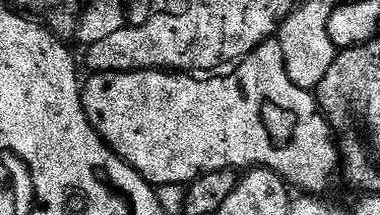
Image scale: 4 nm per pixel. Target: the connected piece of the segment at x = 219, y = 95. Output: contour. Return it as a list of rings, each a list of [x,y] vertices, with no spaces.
[[[269,39],[261,42],[256,49],[253,49],[248,56],[235,66],[236,73],[229,77],[216,77],[220,75],[208,75],[201,79],[196,75],[181,75],[176,71],[161,71],[157,69],[134,70],[129,73],[95,73],[91,74],[88,81],[85,80],[82,85],[80,98],[84,104],[84,110],[88,116],[89,123],[98,131],[100,138],[118,154],[122,160],[130,167],[137,169],[154,187],[161,185],[183,185],[187,186],[193,181],[197,181],[202,175],[210,171],[222,171],[223,169],[235,169],[237,171],[247,170],[249,167],[263,167],[272,169],[283,177],[289,186],[297,185],[300,191],[308,195],[324,195],[332,185],[332,176],[337,176],[341,168],[340,151],[338,148],[338,137],[331,125],[328,124],[327,117],[320,110],[320,102],[309,90],[302,87],[294,87],[290,83],[290,75],[286,75],[286,63],[282,59],[282,47],[279,40]]]

